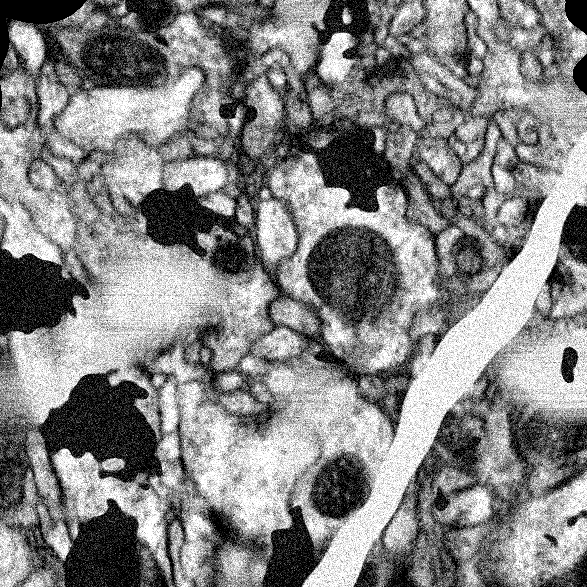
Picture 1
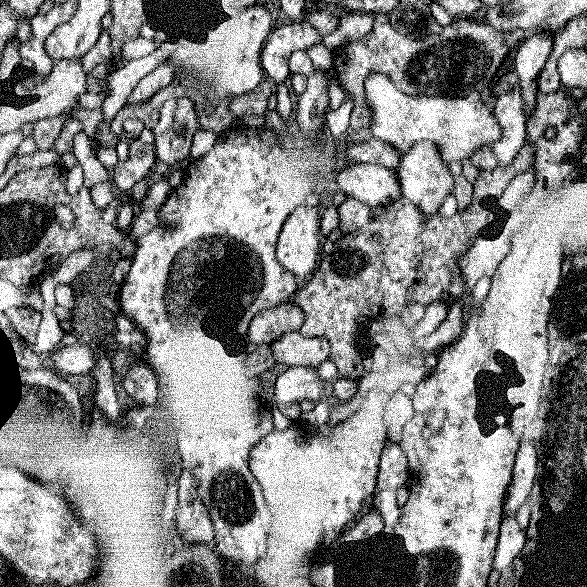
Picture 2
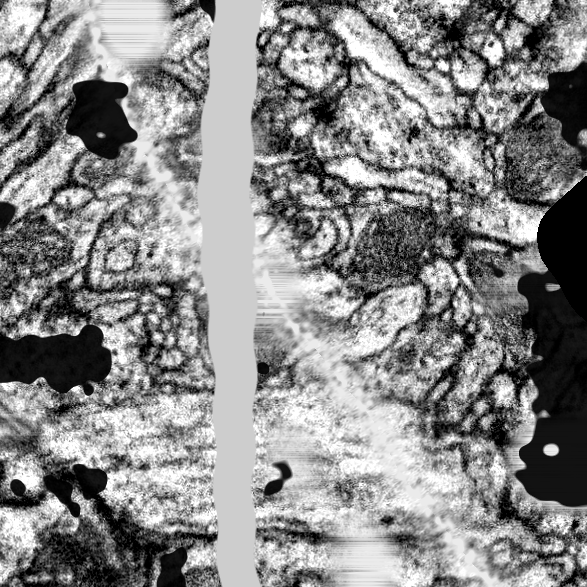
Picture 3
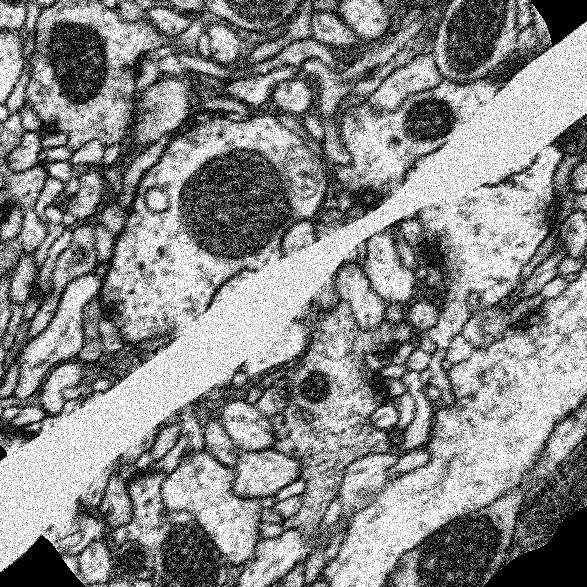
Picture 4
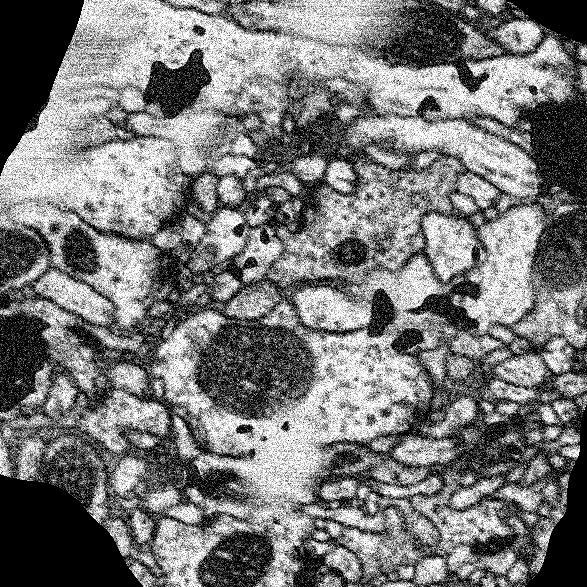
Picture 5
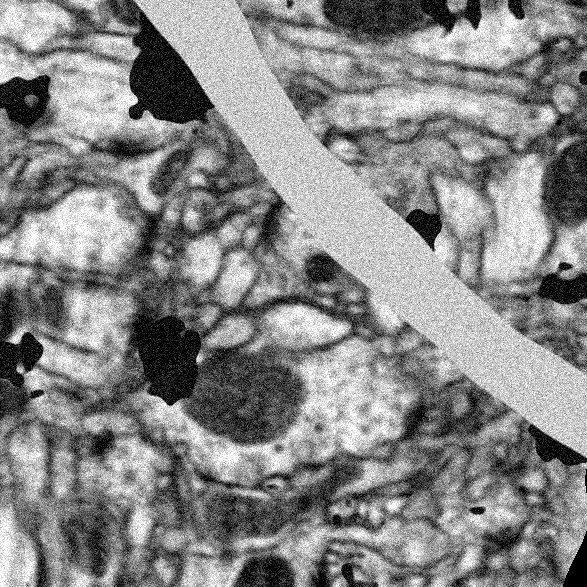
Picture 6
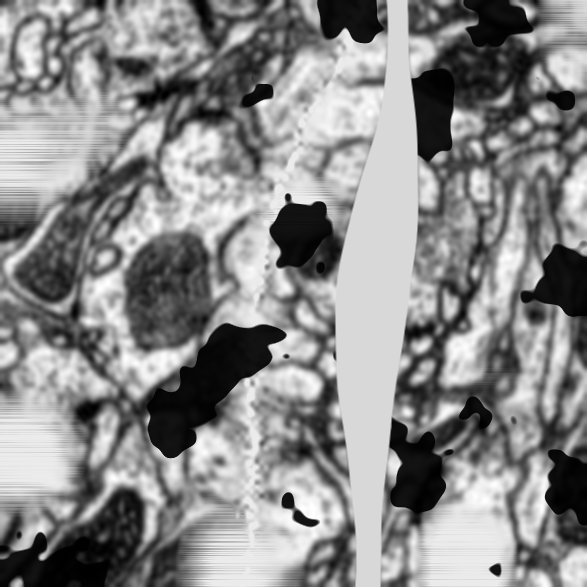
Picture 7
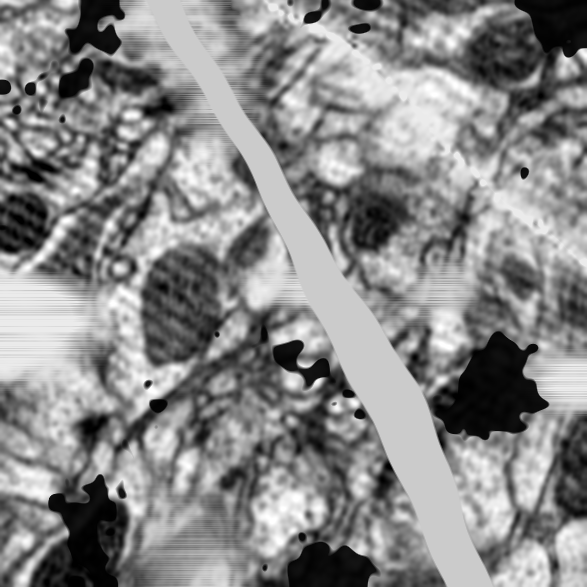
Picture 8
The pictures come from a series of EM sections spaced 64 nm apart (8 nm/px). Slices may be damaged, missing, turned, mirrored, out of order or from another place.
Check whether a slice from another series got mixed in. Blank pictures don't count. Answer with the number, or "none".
3

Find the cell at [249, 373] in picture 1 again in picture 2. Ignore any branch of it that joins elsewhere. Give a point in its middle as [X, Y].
[327, 372]

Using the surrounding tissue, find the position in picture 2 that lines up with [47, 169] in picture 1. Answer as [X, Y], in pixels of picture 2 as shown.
[515, 181]

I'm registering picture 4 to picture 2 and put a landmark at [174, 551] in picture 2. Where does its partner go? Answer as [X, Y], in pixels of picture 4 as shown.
[438, 37]

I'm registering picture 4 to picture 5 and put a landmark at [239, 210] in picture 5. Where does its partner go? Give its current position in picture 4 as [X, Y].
[407, 314]

